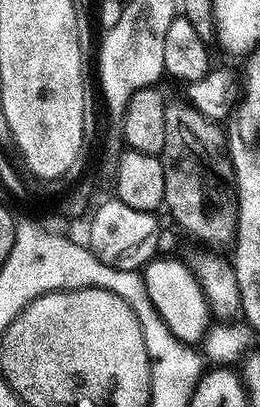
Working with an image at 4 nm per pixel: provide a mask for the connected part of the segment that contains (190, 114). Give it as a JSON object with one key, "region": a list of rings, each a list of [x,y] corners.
{"region":[[[187,103],[167,108],[167,139],[159,155],[165,184],[164,208],[173,221],[193,241],[209,249],[228,250],[237,239],[237,199],[233,186],[233,165],[227,156],[227,137],[216,120],[209,120]]]}

